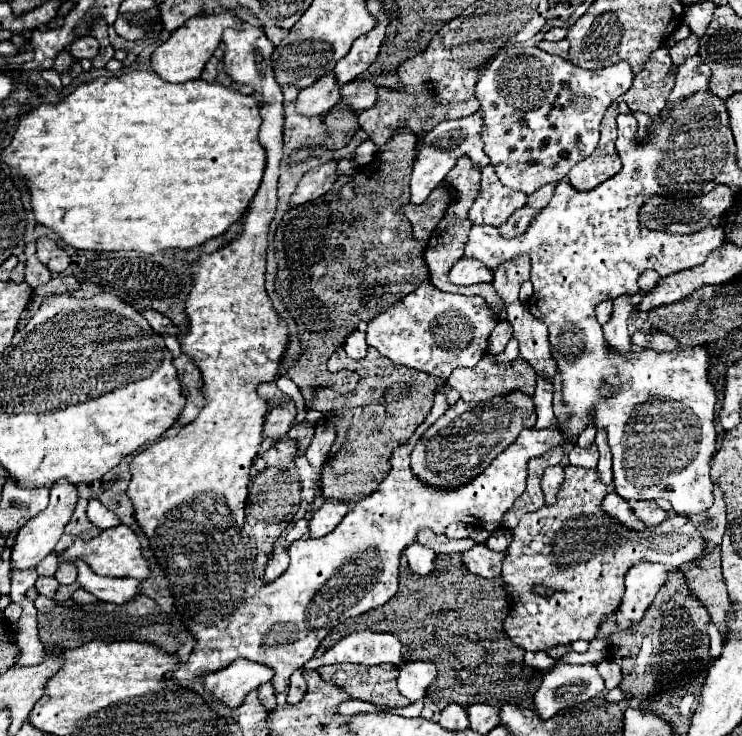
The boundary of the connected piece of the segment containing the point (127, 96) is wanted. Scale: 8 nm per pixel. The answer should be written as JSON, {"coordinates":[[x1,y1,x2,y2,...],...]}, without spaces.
{"coordinates":[[127,72,121,78,97,78,87,84,81,84,73,94,69,94,61,104,39,104,29,114,19,118,19,126,11,146,1,152,3,162,11,168,15,176,21,176,31,190,31,204,35,220,45,224,61,236,63,242,77,250,137,250,137,252,157,252,167,248,191,250,205,244,211,238,221,236,231,224,235,224,249,208,265,170,265,148,261,146,257,134,261,126,261,102,255,96,241,94,223,84,209,84,205,80,191,80,183,84,173,84,159,78,155,72]]}

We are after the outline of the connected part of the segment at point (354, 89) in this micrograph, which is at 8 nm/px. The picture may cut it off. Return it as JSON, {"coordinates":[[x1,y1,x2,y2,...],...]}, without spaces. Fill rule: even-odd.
{"coordinates":[[353,80,349,84,341,86,341,96,345,102,349,102,349,106,353,106,357,112,371,108,379,94,377,94,377,84,373,82,365,82,365,80]]}

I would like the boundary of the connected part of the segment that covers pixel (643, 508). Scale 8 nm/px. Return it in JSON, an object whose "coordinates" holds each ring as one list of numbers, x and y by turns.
{"coordinates":[[649,500,649,502,631,502,631,506,633,506,633,512,643,520,645,526,653,526,653,524,663,522,667,518,667,512,661,510,655,500]]}

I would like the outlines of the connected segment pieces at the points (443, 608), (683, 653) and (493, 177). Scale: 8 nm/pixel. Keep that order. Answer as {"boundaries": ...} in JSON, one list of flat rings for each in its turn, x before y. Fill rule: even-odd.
{"boundaries":[[[437,554,437,560,455,560,455,564,433,570,429,576,417,576,411,572,405,556,401,556,399,592,381,608,335,626,321,646,327,650,339,642,341,636,357,630,391,632,401,640,405,660,427,660,437,664,439,676,427,688,427,698,437,706,445,708,453,702,471,706,481,702,533,708,533,694,543,680,543,672,527,668,523,662,525,650,503,634,503,618,511,612,511,600,501,580,469,574,459,554]],[[671,572,665,590,659,594,663,600,655,602,647,612,643,622,631,626,623,632,615,632,609,636,609,648,613,652,613,660,623,668,621,690,631,692,633,698,627,702,619,702,623,710,629,706,639,708,643,700,651,696,659,696,665,690,671,690,687,680,687,676,697,674,705,668,707,660,693,660,693,656,707,656,709,636,707,622,711,620,705,606,691,594,689,584,681,574],[617,654,633,654,633,656,617,656]],[[487,164,481,172,481,192,469,210,469,220,473,224,501,226,517,208,525,206,527,194,503,186,491,164]]]}

